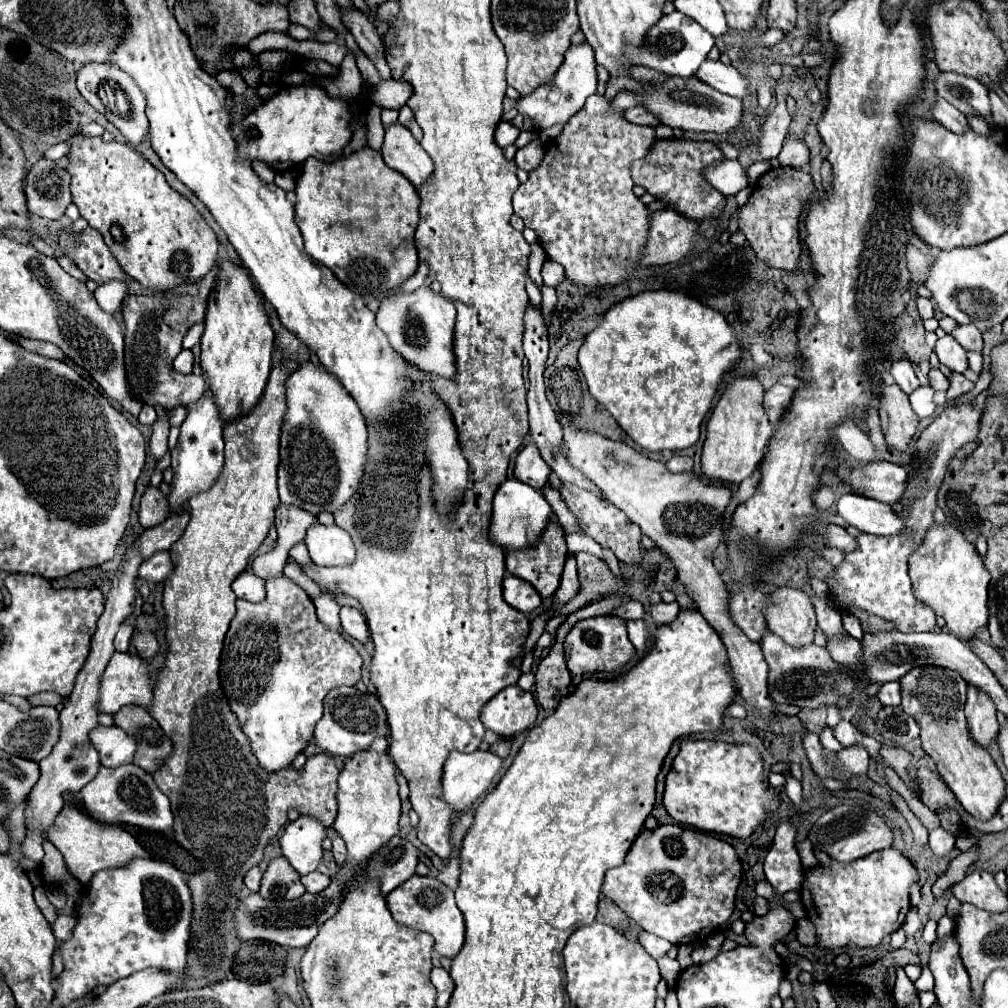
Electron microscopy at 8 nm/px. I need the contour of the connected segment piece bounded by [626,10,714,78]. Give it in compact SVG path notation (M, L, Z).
M674 10L668 16L662 16L648 32L646 42L640 48L626 48L626 54L634 60L634 64L638 66L648 66L660 72L666 72L670 76L682 76L682 78L690 78L696 74L696 68L700 68L700 64L706 60L706 54L712 50L714 46L714 36L710 32L706 32L700 24L692 22L686 14Z

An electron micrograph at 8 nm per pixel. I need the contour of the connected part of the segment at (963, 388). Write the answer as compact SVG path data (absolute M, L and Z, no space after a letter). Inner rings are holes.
M952 374L950 376L950 388L948 388L948 400L952 402L952 400L956 400L958 396L962 396L962 394L966 394L966 392L970 392L974 388L974 382L970 382L968 378L964 378L962 374Z

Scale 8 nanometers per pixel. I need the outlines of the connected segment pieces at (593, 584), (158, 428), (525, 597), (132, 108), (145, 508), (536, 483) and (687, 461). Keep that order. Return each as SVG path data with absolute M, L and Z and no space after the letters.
M576 552L574 554L578 560L578 576L580 576L580 592L574 600L570 600L566 606L560 606L552 612L560 614L560 612L574 612L578 608L582 608L586 604L586 600L594 598L594 596L606 596L612 592L622 592L622 588L626 586L626 580L616 580L614 574L610 572L610 568L606 566L606 562L602 562L600 558L588 554L588 552Z
M168 414L152 426L152 438L150 438L150 454L160 460L168 452Z
M514 574L504 576L504 600L524 614L534 612L542 604L536 588Z
M84 64L78 70L78 80L76 86L84 100L94 106L100 114L104 114L130 142L140 144L142 138L148 134L148 118L146 118L146 98L144 92L138 88L134 78L120 70L114 64Z
M148 488L140 502L140 524L142 528L152 528L162 524L168 518L168 500L162 496L158 488Z
M528 444L516 458L514 462L514 476L524 482L530 484L532 488L540 490L544 484L548 484L548 474L550 468L548 464L542 460L538 448L534 444Z
M672 456L666 466L672 472L690 472L692 470L692 458L690 456Z

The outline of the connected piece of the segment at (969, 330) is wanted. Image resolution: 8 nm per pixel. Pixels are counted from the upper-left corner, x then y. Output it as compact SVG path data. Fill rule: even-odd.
M958 326L952 336L958 340L958 344L964 350L972 350L972 352L982 352L982 332L976 326Z

